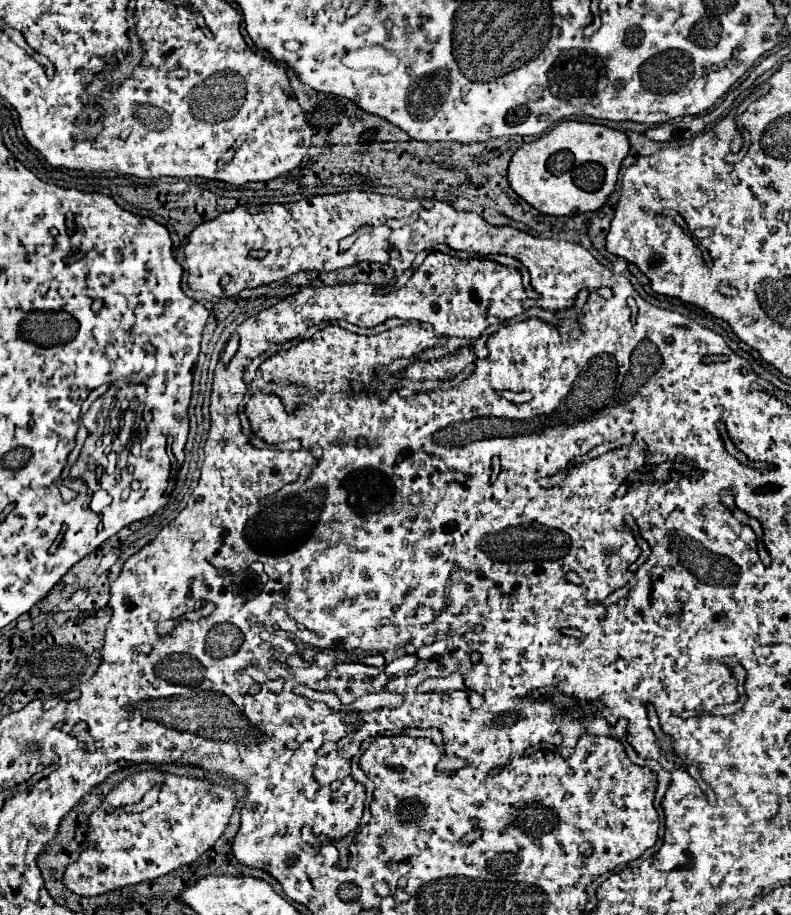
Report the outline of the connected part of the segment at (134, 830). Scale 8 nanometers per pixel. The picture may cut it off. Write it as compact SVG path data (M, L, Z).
M143 771L123 779L101 803L101 807L89 817L87 843L81 857L65 869L63 883L77 895L103 895L107 891L137 885L141 881L153 881L165 873L197 861L225 831L229 817L235 809L235 793L223 785L209 783L207 779L177 777L157 771Z

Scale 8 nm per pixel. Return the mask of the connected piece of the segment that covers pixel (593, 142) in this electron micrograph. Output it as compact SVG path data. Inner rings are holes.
M563 121L543 137L521 145L509 163L507 177L511 189L545 215L587 213L601 209L607 197L613 193L621 161L627 157L627 153L629 153L629 137L623 131L615 131L605 125L587 121Z

